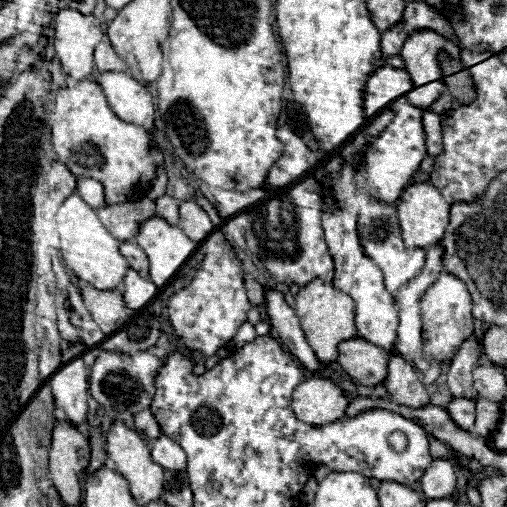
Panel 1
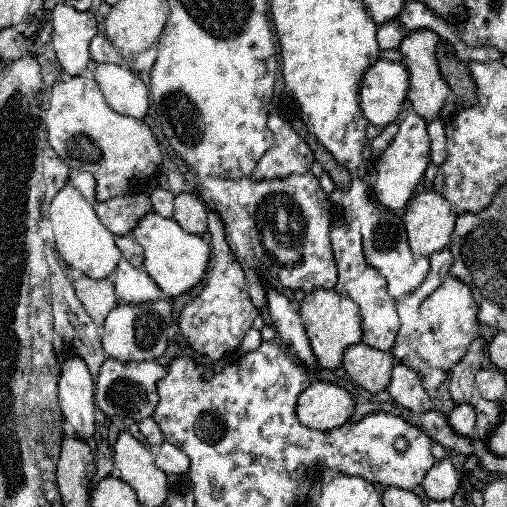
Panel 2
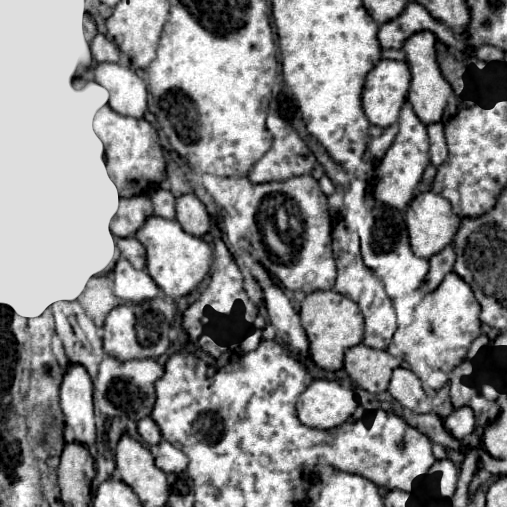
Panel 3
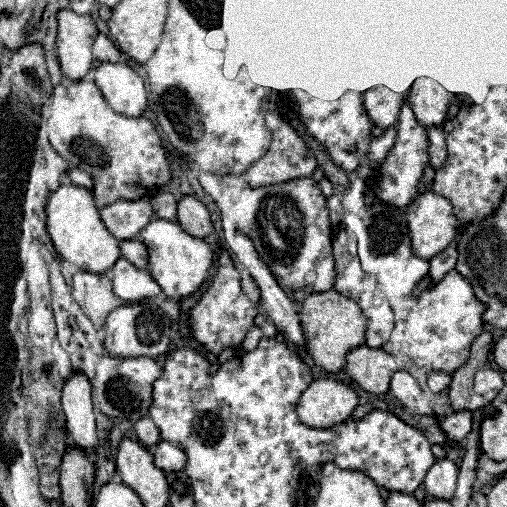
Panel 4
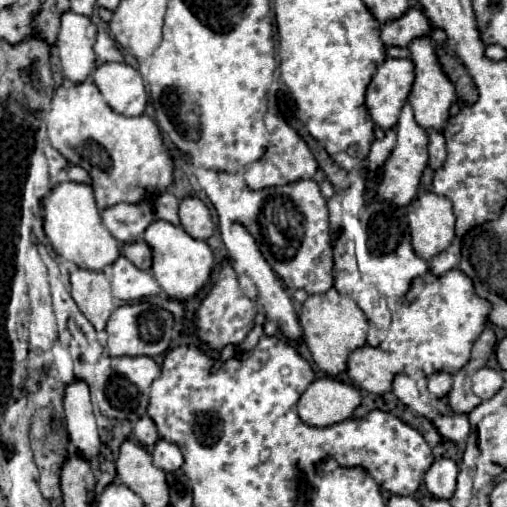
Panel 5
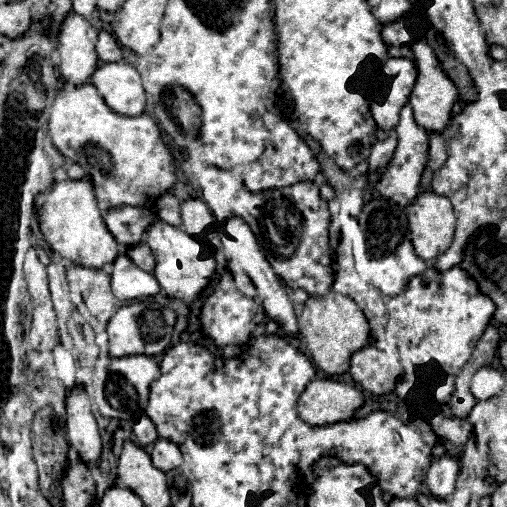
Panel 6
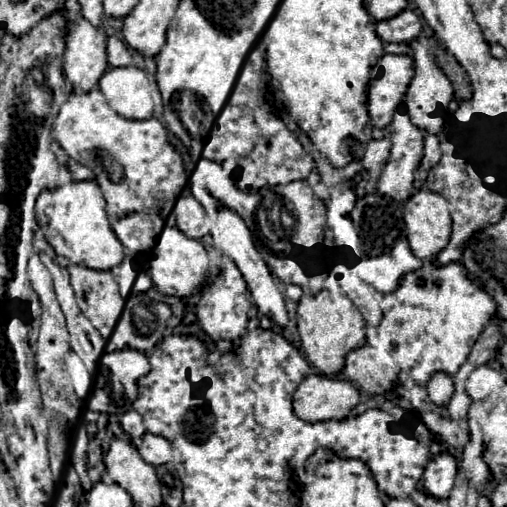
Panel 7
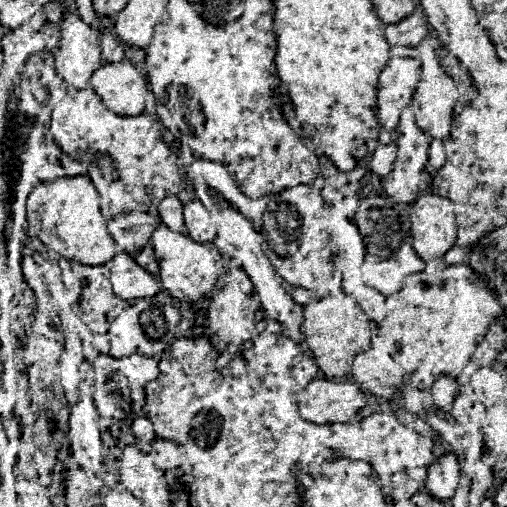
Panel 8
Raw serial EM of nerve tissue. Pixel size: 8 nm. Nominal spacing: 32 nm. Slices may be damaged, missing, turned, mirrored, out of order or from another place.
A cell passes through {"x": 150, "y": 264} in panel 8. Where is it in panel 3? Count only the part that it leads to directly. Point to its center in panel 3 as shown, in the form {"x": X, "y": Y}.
{"x": 132, "y": 250}

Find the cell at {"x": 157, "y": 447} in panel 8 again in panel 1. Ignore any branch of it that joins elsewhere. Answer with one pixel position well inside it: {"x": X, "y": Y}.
{"x": 166, "y": 453}

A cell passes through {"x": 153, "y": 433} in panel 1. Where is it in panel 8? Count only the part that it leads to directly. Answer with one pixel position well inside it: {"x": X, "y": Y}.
{"x": 144, "y": 430}

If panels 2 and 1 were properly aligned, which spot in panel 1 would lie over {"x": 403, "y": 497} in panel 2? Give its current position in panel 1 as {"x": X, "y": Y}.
{"x": 401, "y": 494}

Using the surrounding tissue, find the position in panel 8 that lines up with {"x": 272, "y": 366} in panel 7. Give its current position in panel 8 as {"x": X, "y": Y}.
{"x": 279, "y": 370}

